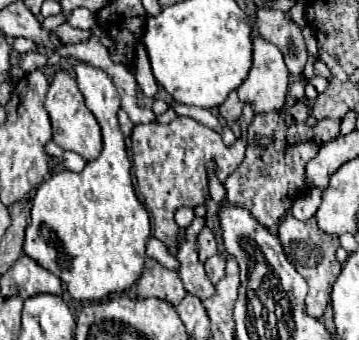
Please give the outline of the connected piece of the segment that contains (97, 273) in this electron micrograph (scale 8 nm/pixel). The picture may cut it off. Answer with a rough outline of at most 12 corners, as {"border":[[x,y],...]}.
{"border":[[68,62],[102,154],[38,186],[24,252],[74,300],[124,292],[150,216],[112,79]]}

